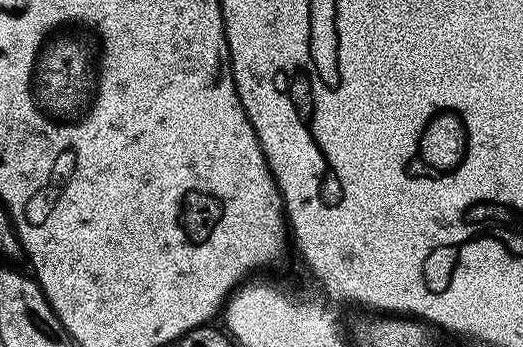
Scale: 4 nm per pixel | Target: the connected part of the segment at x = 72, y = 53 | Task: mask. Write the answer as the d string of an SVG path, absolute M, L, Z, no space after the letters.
M57 21L43 33L39 44L35 48L33 58L30 60L32 83L30 106L33 106L35 113L44 115L52 121L59 124L74 124L80 119L84 119L94 113L94 104L96 99L94 93L99 90L100 79L100 53L97 44L96 27L89 26L83 21Z

